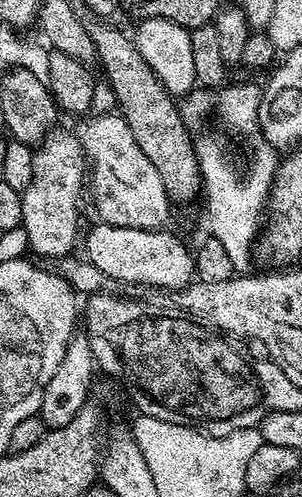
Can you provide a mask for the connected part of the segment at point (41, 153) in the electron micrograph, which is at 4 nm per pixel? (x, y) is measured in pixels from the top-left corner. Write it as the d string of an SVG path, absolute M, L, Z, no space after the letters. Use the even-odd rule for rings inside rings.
M54 127L42 138L33 155L33 182L21 195L21 225L27 231L29 248L33 253L37 252L41 257L59 257L58 259L70 256L69 251L77 241L77 199L86 165L81 142L74 130L72 133L69 129Z

